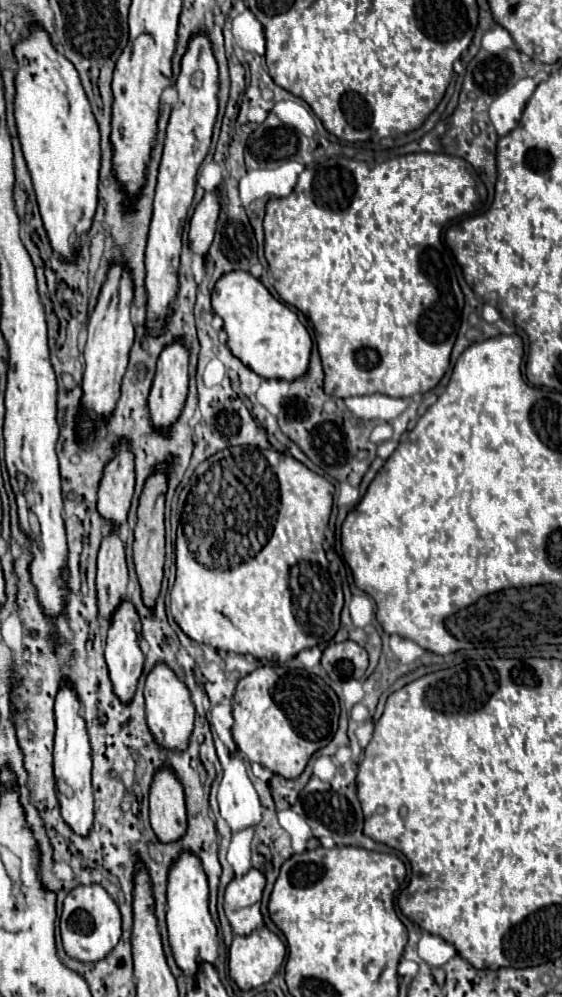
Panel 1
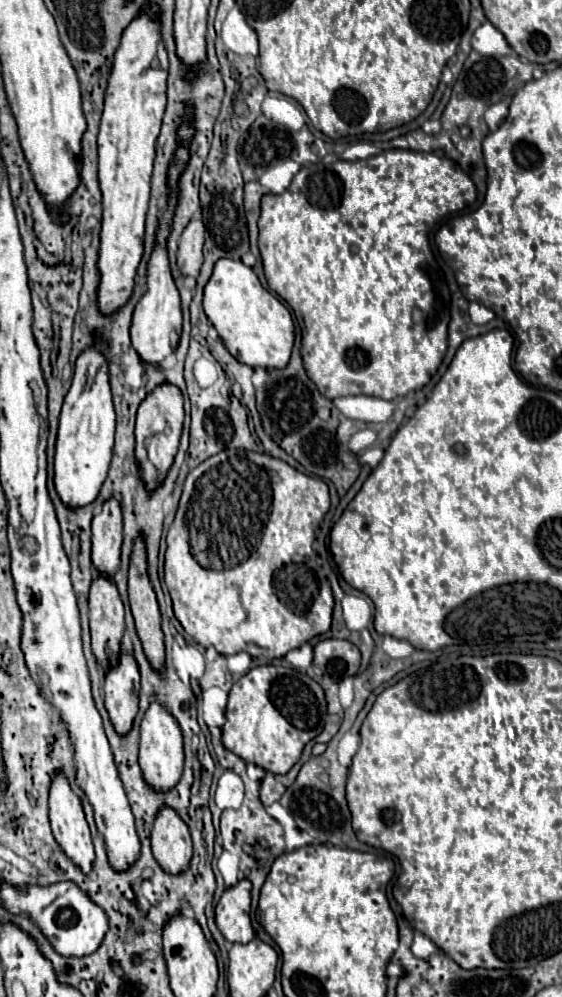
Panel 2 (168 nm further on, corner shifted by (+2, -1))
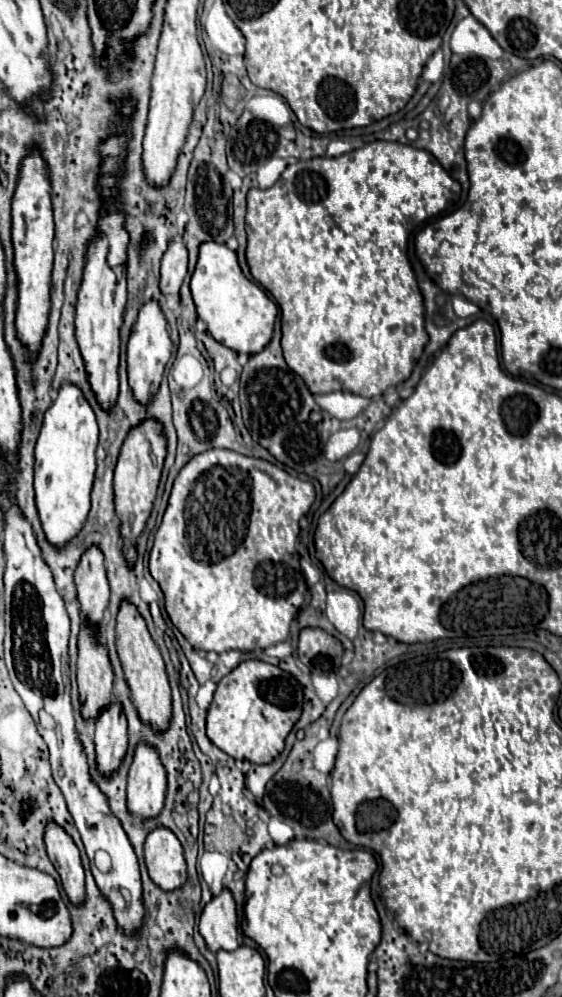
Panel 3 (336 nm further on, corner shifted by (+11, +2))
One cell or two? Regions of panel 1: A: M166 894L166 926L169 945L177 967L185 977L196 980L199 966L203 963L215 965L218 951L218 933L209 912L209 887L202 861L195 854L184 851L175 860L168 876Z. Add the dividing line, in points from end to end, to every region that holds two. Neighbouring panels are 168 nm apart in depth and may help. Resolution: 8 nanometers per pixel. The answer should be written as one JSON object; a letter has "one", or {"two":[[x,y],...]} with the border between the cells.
{"A":"one"}

